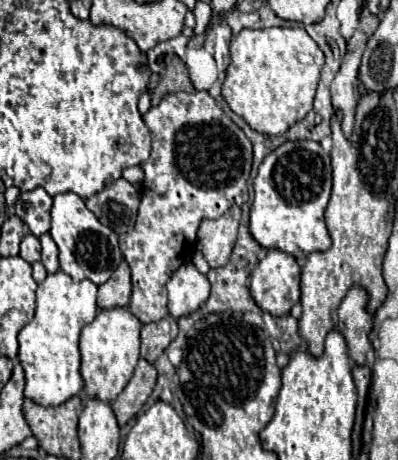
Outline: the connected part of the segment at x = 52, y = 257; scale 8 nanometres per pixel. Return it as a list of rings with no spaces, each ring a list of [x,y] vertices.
[[[44,233],[40,235],[40,243],[42,243],[42,265],[46,267],[48,273],[56,273],[60,265],[58,265],[58,247],[54,239],[50,237],[50,233]]]

